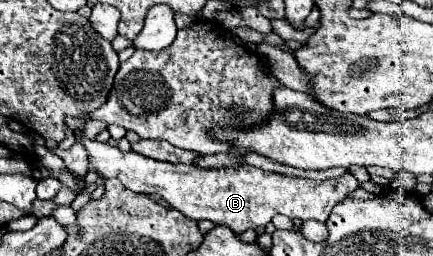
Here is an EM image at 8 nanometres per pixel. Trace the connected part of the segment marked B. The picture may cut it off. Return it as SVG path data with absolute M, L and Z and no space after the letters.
M83 140L85 148L89 152L91 170L97 170L101 176L105 178L117 178L121 180L121 184L137 194L159 194L163 196L175 210L179 210L183 216L199 222L199 220L211 220L215 224L227 226L231 228L235 234L241 234L245 230L253 230L259 226L265 226L273 220L273 216L277 214L285 214L291 220L293 218L301 218L301 220L319 220L325 222L331 214L331 208L339 202L345 200L353 190L357 190L361 184L351 176L351 174L343 174L339 178L331 178L331 180L309 180L309 178L293 178L293 176L285 176L285 174L275 174L275 172L265 172L261 168L255 166L247 166L241 164L237 168L199 168L195 164L169 164L169 162L159 162L147 156L141 156L137 152L127 152L123 154L119 148L113 148L109 144L101 144L97 140Z

